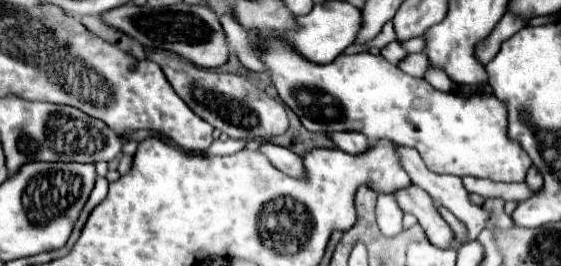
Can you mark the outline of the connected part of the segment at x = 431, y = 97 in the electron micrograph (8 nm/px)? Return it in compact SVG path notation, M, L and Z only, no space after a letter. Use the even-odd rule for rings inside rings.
M275 38L261 40L261 56L269 68L271 80L279 92L279 98L299 116L301 124L311 132L339 132L355 130L363 132L371 142L391 140L395 144L415 148L427 168L439 174L453 176L473 176L491 182L525 182L525 174L531 168L531 158L519 146L519 142L507 136L507 108L505 102L495 94L457 94L439 92L423 78L413 78L401 68L389 64L383 56L373 56L369 52L361 54L341 54L331 64L313 64L297 56L287 44Z

